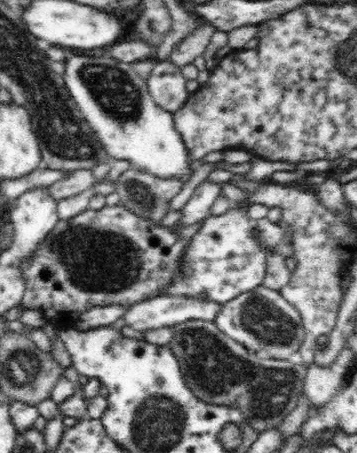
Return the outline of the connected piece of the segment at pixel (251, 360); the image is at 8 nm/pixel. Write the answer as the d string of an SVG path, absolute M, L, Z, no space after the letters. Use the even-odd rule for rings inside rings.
M185 320L172 327L173 335L168 343L169 348L178 359L186 384L199 400L215 406L238 408L250 421L249 425L257 431L257 434L280 427L285 416L289 416L297 408L306 380L303 363L293 364L287 360L265 359L263 356L258 356L223 334L215 322L208 320Z

